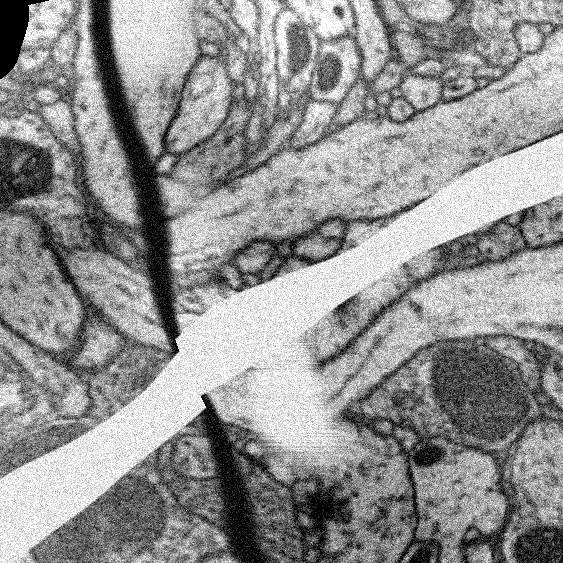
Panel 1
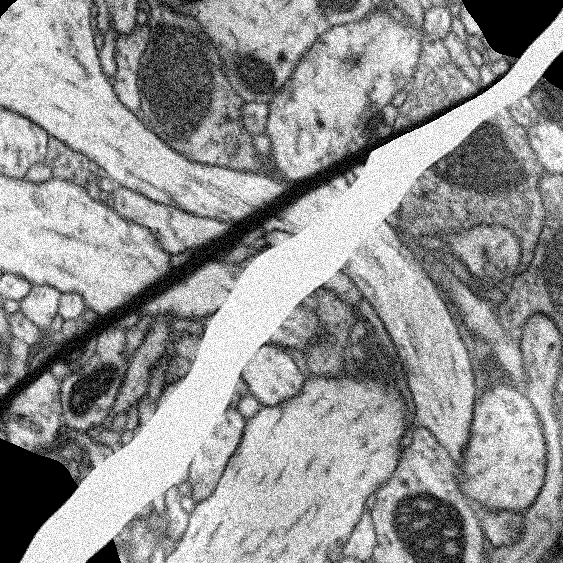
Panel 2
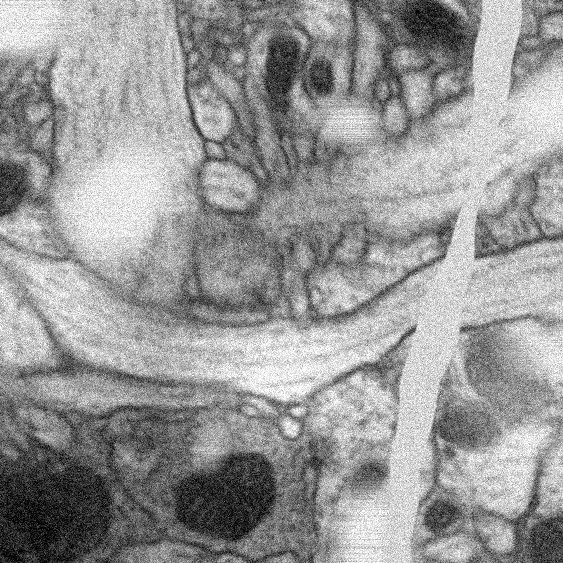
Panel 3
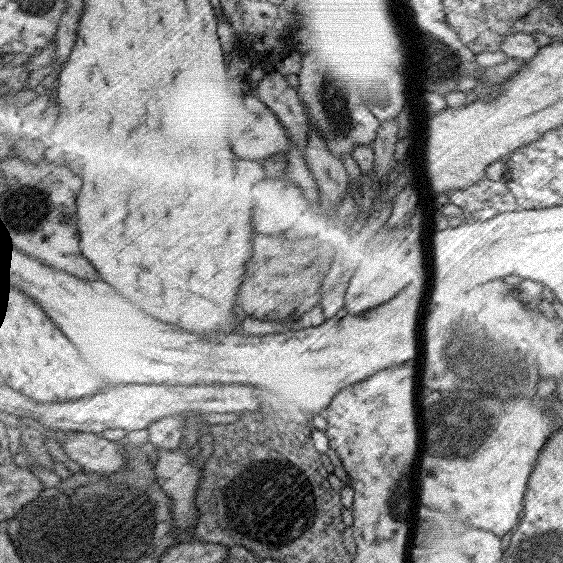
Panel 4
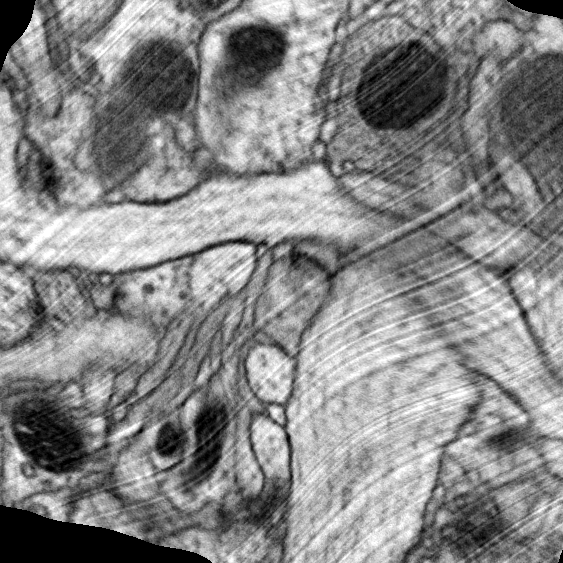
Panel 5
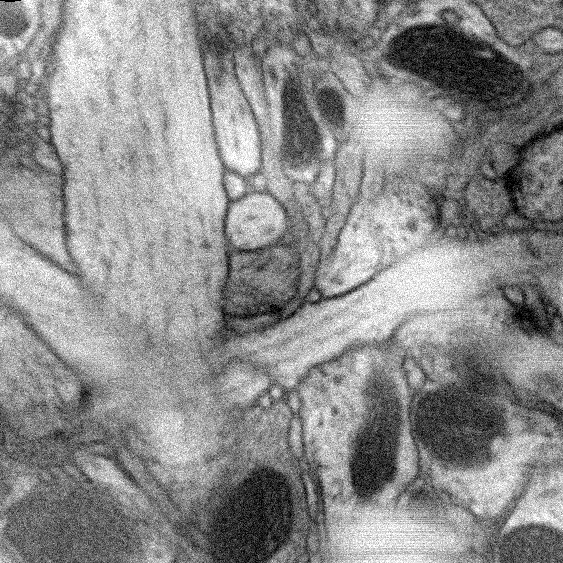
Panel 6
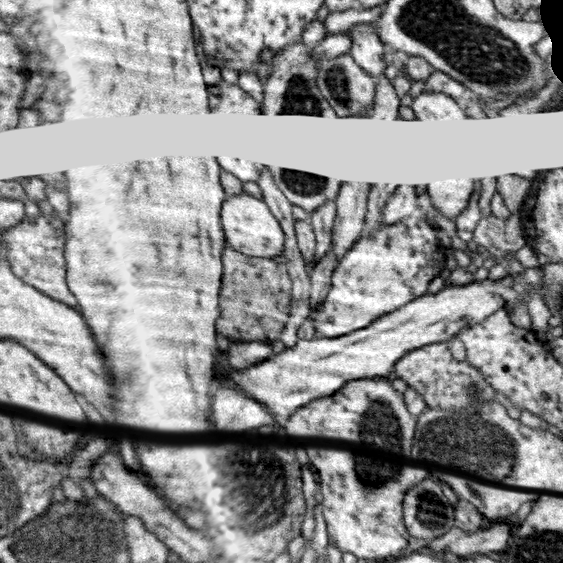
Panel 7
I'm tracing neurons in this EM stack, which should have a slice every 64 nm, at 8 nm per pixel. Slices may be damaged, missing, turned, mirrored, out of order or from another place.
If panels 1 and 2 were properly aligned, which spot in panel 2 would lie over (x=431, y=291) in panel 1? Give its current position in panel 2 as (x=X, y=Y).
(x=146, y=184)

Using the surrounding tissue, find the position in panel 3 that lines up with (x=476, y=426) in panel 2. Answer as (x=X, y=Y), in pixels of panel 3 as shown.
(x=32, y=303)

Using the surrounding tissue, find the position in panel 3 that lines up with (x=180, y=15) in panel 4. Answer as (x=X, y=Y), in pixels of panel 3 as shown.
(x=149, y=10)

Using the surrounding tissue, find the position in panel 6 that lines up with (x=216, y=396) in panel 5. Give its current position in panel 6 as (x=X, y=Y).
(x=306, y=163)

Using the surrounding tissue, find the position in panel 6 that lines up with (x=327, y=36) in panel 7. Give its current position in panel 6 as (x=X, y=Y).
(x=314, y=56)

